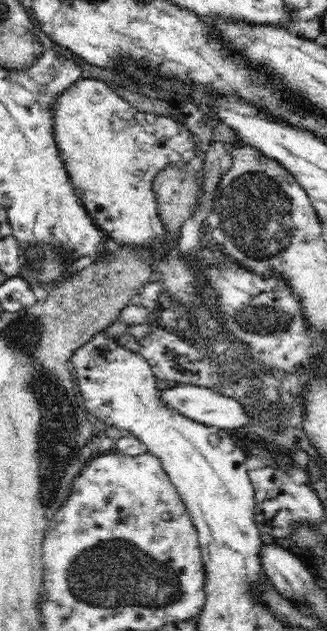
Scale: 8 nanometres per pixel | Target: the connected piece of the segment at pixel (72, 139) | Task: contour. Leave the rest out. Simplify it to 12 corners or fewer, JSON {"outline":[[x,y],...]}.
{"outline":[[97,78],[53,110],[54,140],[120,247],[168,232],[153,179],[195,138]]}

